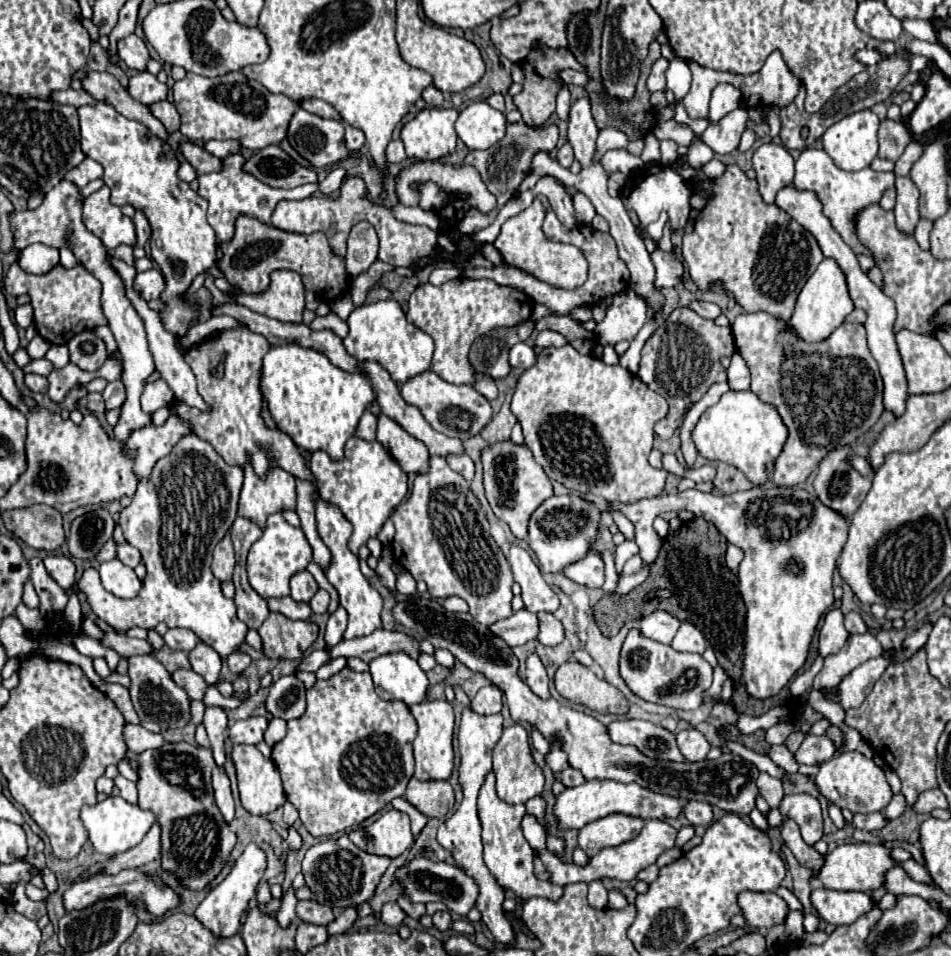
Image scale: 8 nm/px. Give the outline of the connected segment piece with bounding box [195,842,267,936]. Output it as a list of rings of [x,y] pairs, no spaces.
[[[251,842],[243,854],[237,858],[235,866],[231,868],[231,872],[225,876],[225,880],[221,884],[217,884],[209,894],[207,898],[197,906],[195,910],[195,916],[197,920],[207,926],[213,934],[217,936],[233,936],[239,932],[241,928],[241,916],[243,912],[247,910],[247,904],[249,900],[255,896],[255,890],[257,890],[257,884],[259,880],[263,878],[263,872],[265,872],[265,866],[267,866],[267,856],[265,852],[255,844]]]

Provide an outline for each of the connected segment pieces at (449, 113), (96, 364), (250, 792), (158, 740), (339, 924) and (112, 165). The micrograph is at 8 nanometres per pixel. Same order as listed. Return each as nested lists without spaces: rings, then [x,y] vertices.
[[[425,108],[401,130],[407,156],[411,160],[437,160],[455,152],[457,132],[453,128],[457,110]]]
[[[87,330],[87,332],[75,334],[69,340],[69,356],[71,356],[71,362],[77,364],[81,370],[95,372],[107,360],[107,350],[103,340]]]
[[[233,746],[233,764],[239,780],[243,808],[251,814],[269,814],[285,804],[281,776],[271,758],[265,758],[257,746]]]
[[[133,724],[125,726],[123,736],[125,736],[127,748],[137,754],[151,750],[151,748],[161,748],[163,744],[167,744],[167,740],[161,734],[153,734],[149,730],[145,730],[143,726],[133,726]]]
[[[345,908],[343,914],[341,914],[335,922],[331,922],[331,924],[327,926],[329,936],[337,936],[337,934],[343,934],[343,932],[349,932],[349,928],[351,928],[353,922],[355,922],[355,918],[357,918],[357,910],[355,910],[355,908]]]
[[[107,102],[81,106],[79,122],[81,148],[85,156],[105,168],[103,180],[111,188],[111,202],[117,206],[131,204],[141,210],[153,228],[151,258],[159,264],[165,278],[165,290],[159,296],[165,302],[165,310],[159,312],[159,318],[167,332],[181,338],[199,320],[199,304],[187,304],[183,296],[195,276],[215,264],[215,232],[205,218],[207,202],[187,182],[177,178],[179,162],[171,146],[153,136],[147,126],[125,118]]]

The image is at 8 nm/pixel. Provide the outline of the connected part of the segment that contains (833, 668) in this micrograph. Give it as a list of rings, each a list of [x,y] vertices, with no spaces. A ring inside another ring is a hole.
[[[853,634],[847,638],[847,644],[841,648],[839,654],[827,656],[823,670],[815,676],[813,688],[823,690],[829,686],[837,686],[849,672],[861,666],[869,658],[877,658],[883,654],[879,640],[873,634]]]

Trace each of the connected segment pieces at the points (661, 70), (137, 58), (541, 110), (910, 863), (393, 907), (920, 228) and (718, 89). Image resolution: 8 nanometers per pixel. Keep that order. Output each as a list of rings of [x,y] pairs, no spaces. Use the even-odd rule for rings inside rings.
[[[659,58],[653,68],[651,68],[651,74],[647,78],[647,88],[649,92],[657,92],[657,90],[665,90],[665,70],[669,66],[669,60],[665,58]]]
[[[131,34],[131,36],[127,36],[127,38],[123,38],[123,40],[117,42],[117,56],[129,68],[135,68],[135,70],[145,70],[147,68],[147,60],[149,60],[147,46],[135,34]]]
[[[539,46],[535,48],[527,60],[531,64],[523,64],[523,72],[525,72],[525,84],[523,84],[523,90],[521,94],[517,94],[513,98],[515,106],[519,108],[519,112],[523,114],[523,122],[529,124],[529,126],[543,126],[547,122],[547,118],[555,112],[555,96],[559,92],[559,88],[563,86],[561,78],[557,76],[559,70],[563,68],[577,68],[577,70],[585,70],[577,60],[575,56],[567,50],[567,48],[559,48],[559,50],[551,50],[551,48],[545,48],[545,46]],[[533,70],[533,72],[531,72]]]
[[[913,858],[907,860],[907,862],[903,862],[901,866],[903,866],[903,870],[907,872],[907,876],[911,876],[911,880],[915,880],[915,882],[925,882],[925,884],[929,884],[929,886],[935,886],[933,880],[929,878],[927,868],[921,866],[921,864],[917,864]]]
[[[389,902],[389,904],[385,904],[383,910],[381,910],[381,920],[383,920],[383,924],[387,924],[387,926],[401,926],[403,920],[405,920],[405,916],[407,916],[407,914],[399,908],[397,902]]]
[[[921,220],[917,224],[917,228],[915,228],[915,238],[917,238],[917,242],[919,242],[919,246],[923,250],[929,250],[929,232],[931,232],[931,226],[933,226],[933,222]]]
[[[717,84],[713,88],[713,92],[711,92],[709,120],[717,122],[727,112],[731,112],[731,110],[735,110],[739,106],[741,106],[741,92],[739,92],[739,88],[735,88],[731,84]]]

